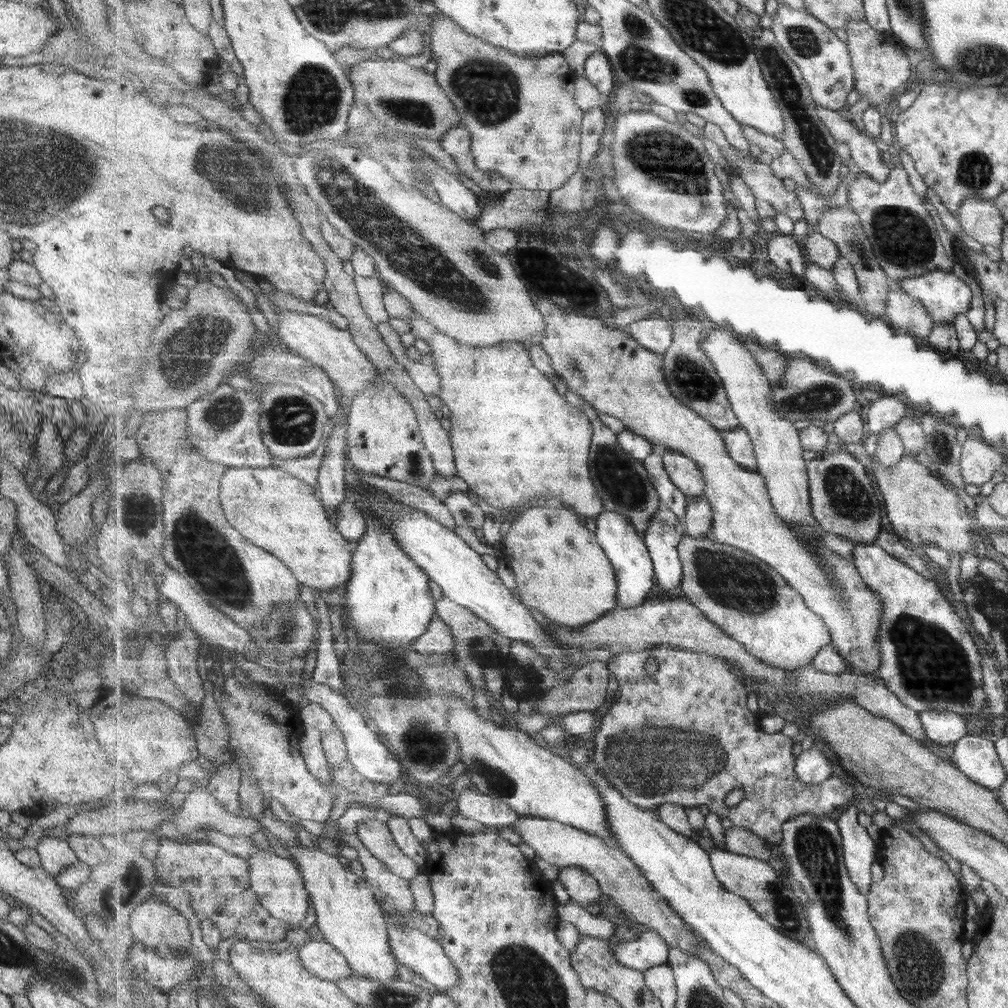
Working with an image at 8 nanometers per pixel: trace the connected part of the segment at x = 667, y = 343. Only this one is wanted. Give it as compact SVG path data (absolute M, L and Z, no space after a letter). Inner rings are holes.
M669 315L645 317L628 325L629 335L644 348L665 355L673 344L673 326Z

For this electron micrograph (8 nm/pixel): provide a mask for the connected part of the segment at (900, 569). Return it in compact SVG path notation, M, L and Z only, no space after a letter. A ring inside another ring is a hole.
M876 542L857 544L854 564L865 584L881 597L884 606L885 614L879 631L882 665L878 668L878 676L886 682L887 688L901 699L903 706L916 713L951 710L962 716L975 714L981 717L984 714L986 696L982 689L980 656L973 639L965 629L965 624L953 611L951 601L945 597L945 593L939 591L937 582L923 578Z

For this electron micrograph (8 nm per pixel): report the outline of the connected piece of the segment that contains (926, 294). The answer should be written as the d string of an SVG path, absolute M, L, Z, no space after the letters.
M935 269L925 275L902 278L899 283L907 296L923 305L933 324L952 324L958 314L968 311L971 291L953 273Z

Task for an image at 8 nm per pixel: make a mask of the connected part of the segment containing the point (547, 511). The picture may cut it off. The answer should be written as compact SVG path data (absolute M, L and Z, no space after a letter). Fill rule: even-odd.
M548 504L543 507L529 505L525 511L519 510L501 548L503 559L515 576L521 600L555 623L579 629L605 617L620 606L614 564L599 544L595 532L586 528L583 518L568 508Z

